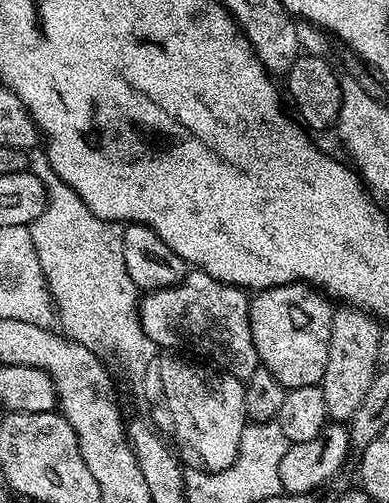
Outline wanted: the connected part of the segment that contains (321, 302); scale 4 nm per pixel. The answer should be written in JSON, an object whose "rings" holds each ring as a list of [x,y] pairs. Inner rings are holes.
{"rings":[[[289,283],[257,292],[250,301],[250,328],[259,364],[287,389],[321,384],[328,365],[334,313],[331,300],[308,283]]]}

